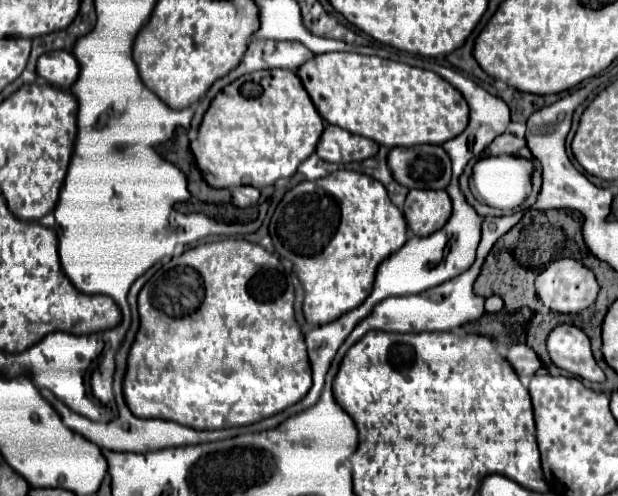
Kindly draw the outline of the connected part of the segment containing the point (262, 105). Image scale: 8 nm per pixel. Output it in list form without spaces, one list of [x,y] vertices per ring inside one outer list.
[[[264,70],[252,72],[230,86],[226,86],[210,104],[204,114],[198,138],[190,144],[196,162],[204,174],[204,180],[214,188],[236,188],[236,186],[272,186],[282,178],[294,176],[298,166],[316,150],[318,138],[324,132],[324,120],[318,114],[314,102],[298,80],[296,72],[288,70]]]

